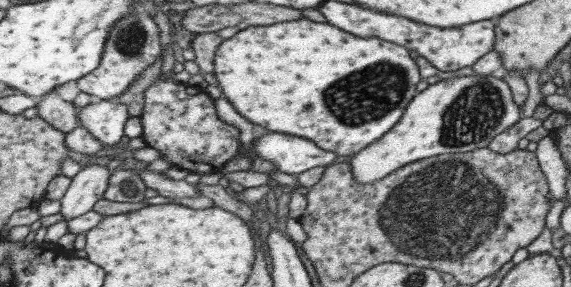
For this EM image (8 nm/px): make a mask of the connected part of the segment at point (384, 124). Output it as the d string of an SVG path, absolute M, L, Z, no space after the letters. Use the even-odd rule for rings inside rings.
M310 20L276 22L276 24L270 24L270 26L250 26L246 30L236 32L232 38L221 41L217 46L215 54L216 56L213 58L213 74L216 78L216 83L222 88L224 98L234 106L234 110L240 116L244 116L246 120L262 126L263 132L272 131L304 138L314 142L316 146L322 147L322 150L335 152L337 156L354 154L356 151L363 149L369 142L375 141L384 133L387 133L399 121L408 101L416 93L414 85L420 80L416 63L410 58L408 50L404 47L380 40L379 38L356 38L352 34L346 34L346 32L338 30L336 26L318 24L318 22L310 22ZM368 96L374 96L374 100L378 100L378 102L352 102L352 100L366 100Z

